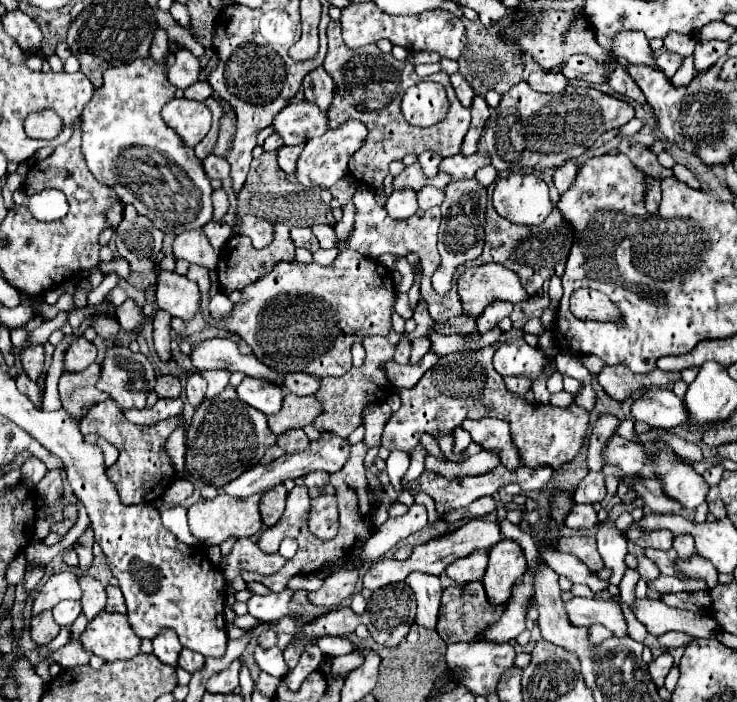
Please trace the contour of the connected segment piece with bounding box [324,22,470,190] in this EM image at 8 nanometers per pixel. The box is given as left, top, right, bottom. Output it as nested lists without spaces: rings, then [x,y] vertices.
[[[330,22],[328,24],[328,56],[324,60],[324,70],[332,76],[336,84],[336,96],[334,96],[332,108],[328,110],[328,128],[338,128],[348,120],[358,120],[368,128],[366,140],[352,154],[350,164],[348,164],[348,170],[354,176],[354,180],[368,184],[370,188],[376,190],[386,178],[390,162],[402,160],[406,154],[420,156],[422,152],[428,150],[428,152],[440,154],[442,158],[448,158],[460,152],[462,140],[470,126],[470,110],[462,108],[462,104],[456,100],[450,80],[444,72],[434,74],[434,82],[440,82],[446,88],[446,96],[450,102],[446,118],[430,128],[420,128],[420,126],[408,124],[400,110],[404,92],[422,80],[416,76],[414,66],[408,60],[398,62],[392,54],[380,52],[376,44],[368,44],[358,50],[348,50],[340,36],[340,24]]]

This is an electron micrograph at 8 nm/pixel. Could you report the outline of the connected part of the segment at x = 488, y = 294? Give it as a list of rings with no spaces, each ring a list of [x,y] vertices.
[[[500,264],[466,268],[458,278],[462,314],[476,318],[492,300],[522,302],[528,298],[516,274]]]

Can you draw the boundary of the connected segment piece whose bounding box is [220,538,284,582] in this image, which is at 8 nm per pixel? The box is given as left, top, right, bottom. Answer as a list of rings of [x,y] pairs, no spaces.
[[[240,538],[228,556],[222,556],[220,570],[230,582],[234,576],[240,574],[240,570],[254,570],[260,574],[272,574],[284,564],[284,558],[280,554],[264,554],[260,552],[250,538]]]

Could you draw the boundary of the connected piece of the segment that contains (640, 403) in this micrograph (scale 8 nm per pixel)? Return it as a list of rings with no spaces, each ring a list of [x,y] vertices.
[[[648,388],[630,408],[634,422],[644,422],[650,428],[674,428],[684,422],[682,400],[666,388]]]

